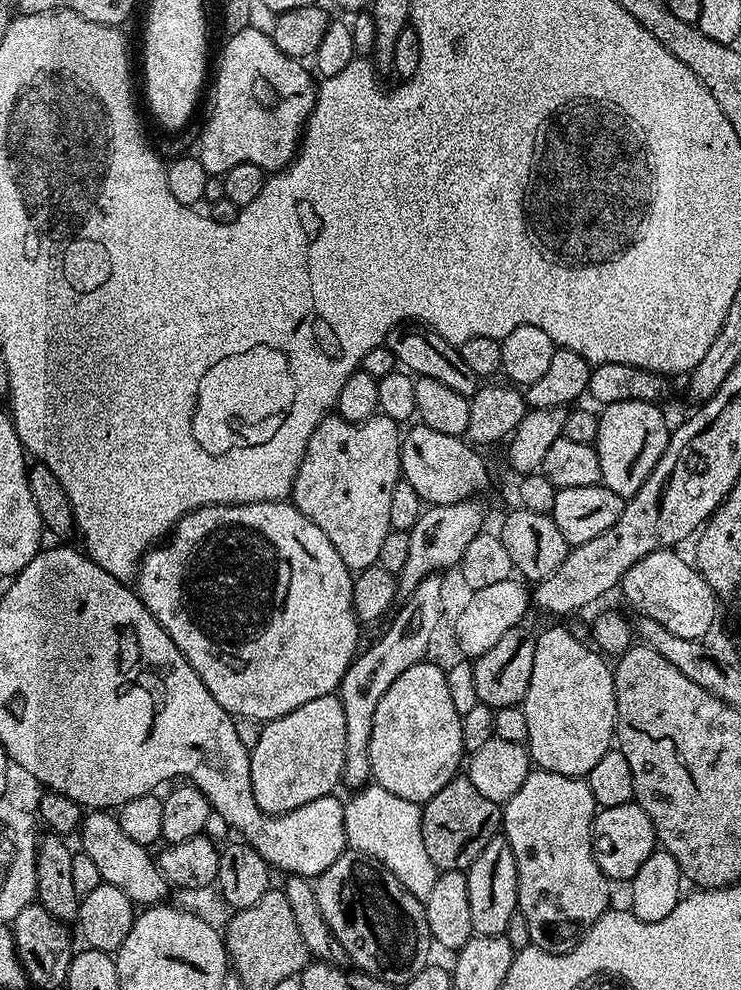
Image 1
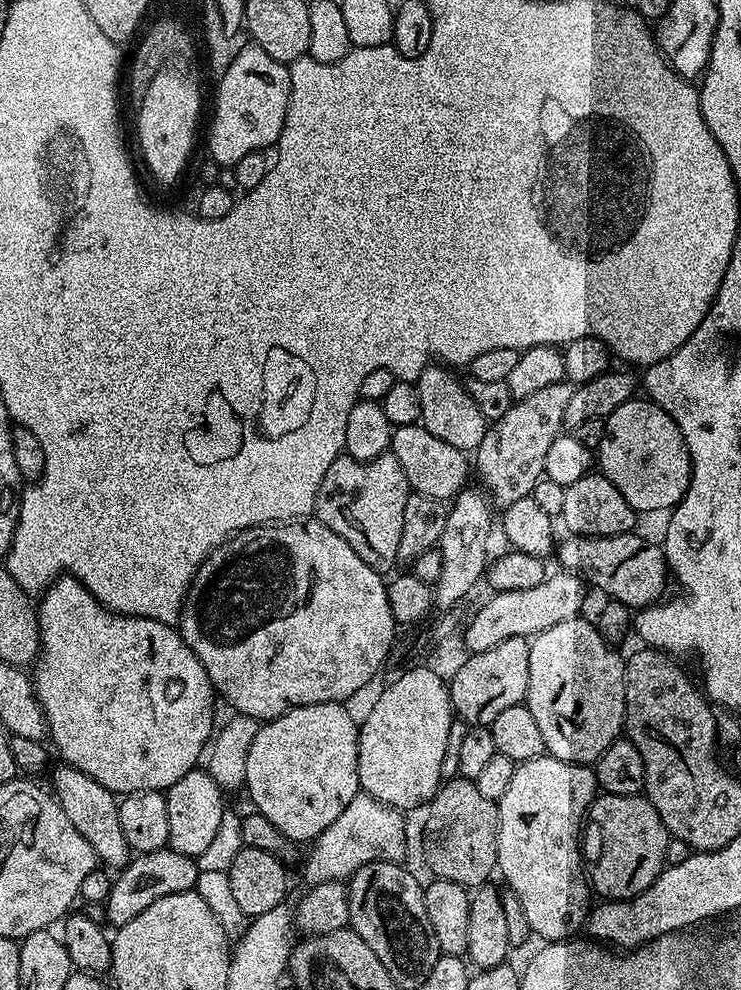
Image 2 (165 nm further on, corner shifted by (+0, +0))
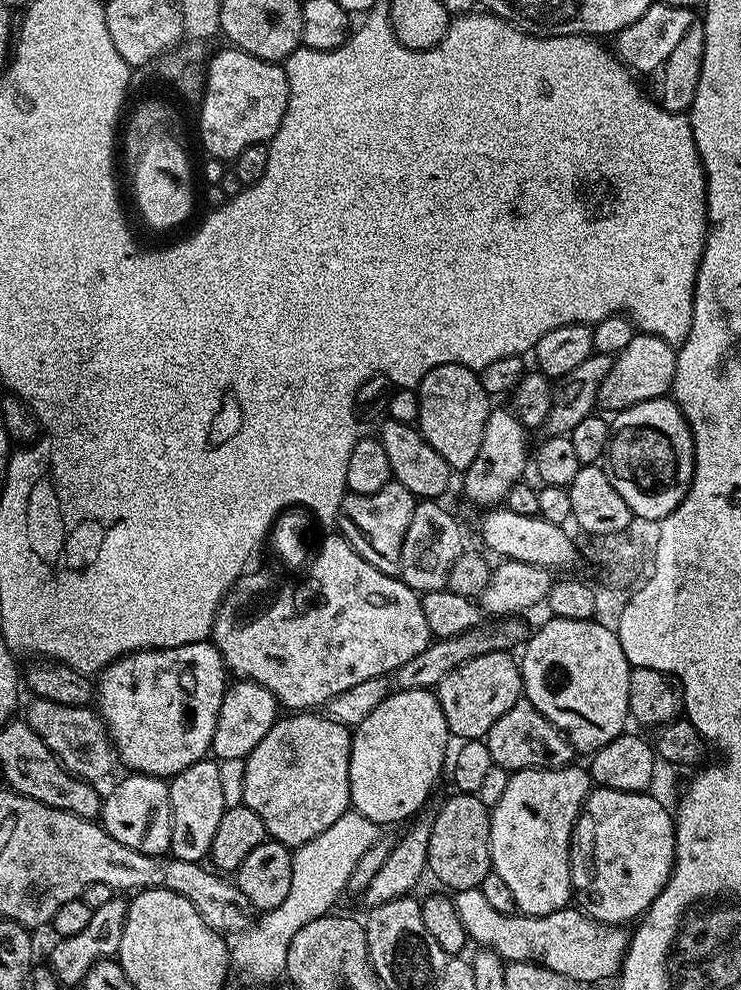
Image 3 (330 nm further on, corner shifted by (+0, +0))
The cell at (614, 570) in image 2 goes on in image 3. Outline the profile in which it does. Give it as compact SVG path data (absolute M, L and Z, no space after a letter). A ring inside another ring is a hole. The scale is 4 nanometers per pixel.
M492 506L480 520L480 536L489 548L489 553L497 552L504 560L517 560L549 570L568 568L576 560L576 544L568 537L568 528L546 522L540 516L514 514L506 506Z

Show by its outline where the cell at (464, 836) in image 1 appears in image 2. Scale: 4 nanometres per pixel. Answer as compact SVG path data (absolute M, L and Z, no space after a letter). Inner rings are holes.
M457 778L444 780L436 795L426 805L428 817L424 820L424 860L428 863L431 875L438 880L458 882L458 886L475 890L487 885L488 880L497 871L498 826L500 825L500 805L486 798L478 791L475 780Z

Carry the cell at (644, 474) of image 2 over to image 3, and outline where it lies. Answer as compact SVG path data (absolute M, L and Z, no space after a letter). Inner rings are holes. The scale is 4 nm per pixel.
M671 398L638 402L615 413L611 425L606 464L614 490L622 494L637 521L666 519L687 494L696 461L692 428L682 410Z

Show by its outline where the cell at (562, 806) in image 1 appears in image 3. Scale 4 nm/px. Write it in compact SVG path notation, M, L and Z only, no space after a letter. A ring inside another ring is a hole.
M569 766L566 768L523 768L521 772L513 772L506 782L506 790L502 793L502 798L490 809L492 814L492 825L490 826L490 846L492 847L492 871L506 882L506 887L514 894L514 902L517 909L526 916L545 916L554 914L558 910L569 907L573 903L574 893L572 890L572 834L576 826L576 820L582 814L584 801L588 798L588 793L592 791L594 785L587 767L576 768Z

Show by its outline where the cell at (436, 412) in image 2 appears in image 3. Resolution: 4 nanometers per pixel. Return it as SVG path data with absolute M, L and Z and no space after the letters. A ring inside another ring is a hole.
M443 364L432 368L426 378L422 378L418 389L420 397L420 418L418 431L424 435L426 442L446 458L448 467L453 470L463 470L474 462L478 455L478 446L482 446L482 430L486 430L486 418L490 411L490 397L486 390L482 390L482 382L479 375L473 369L461 364Z

